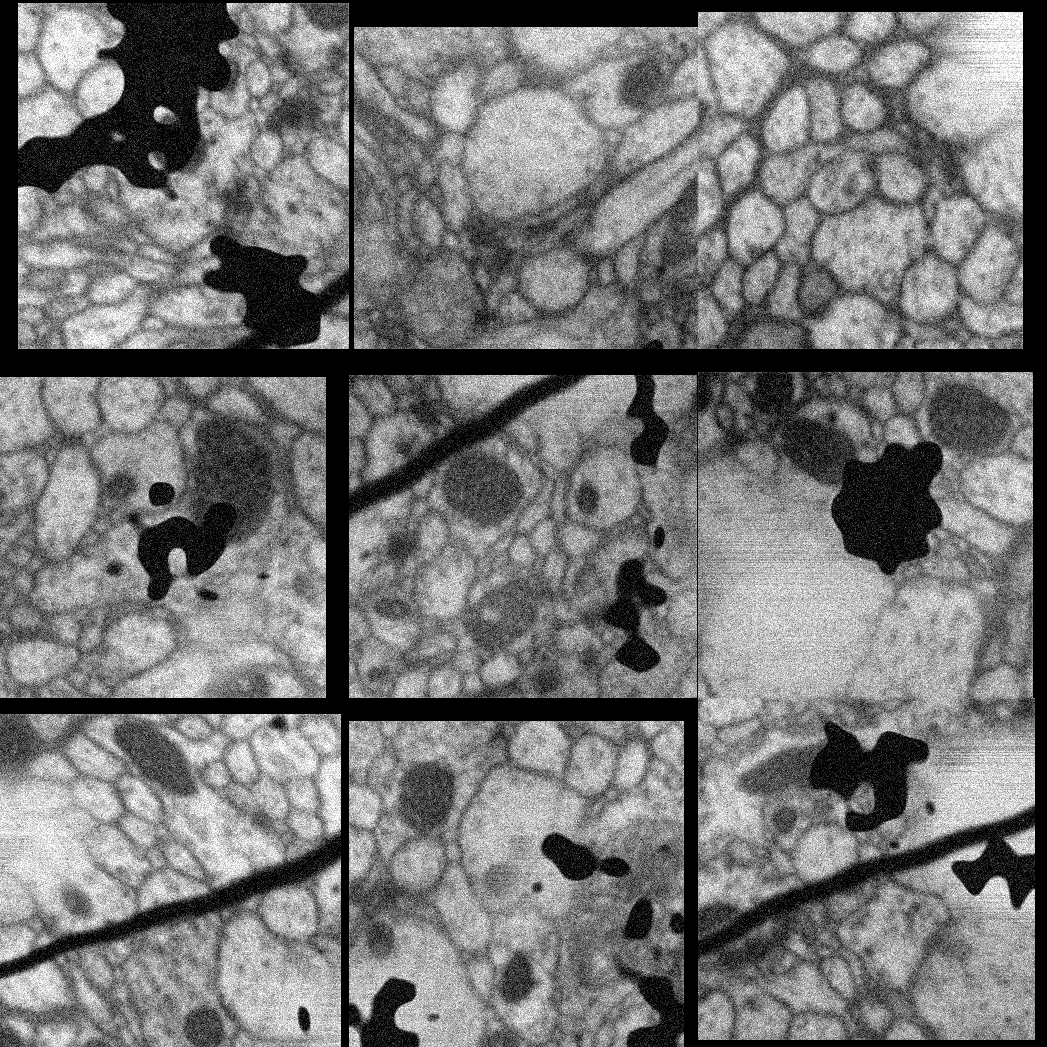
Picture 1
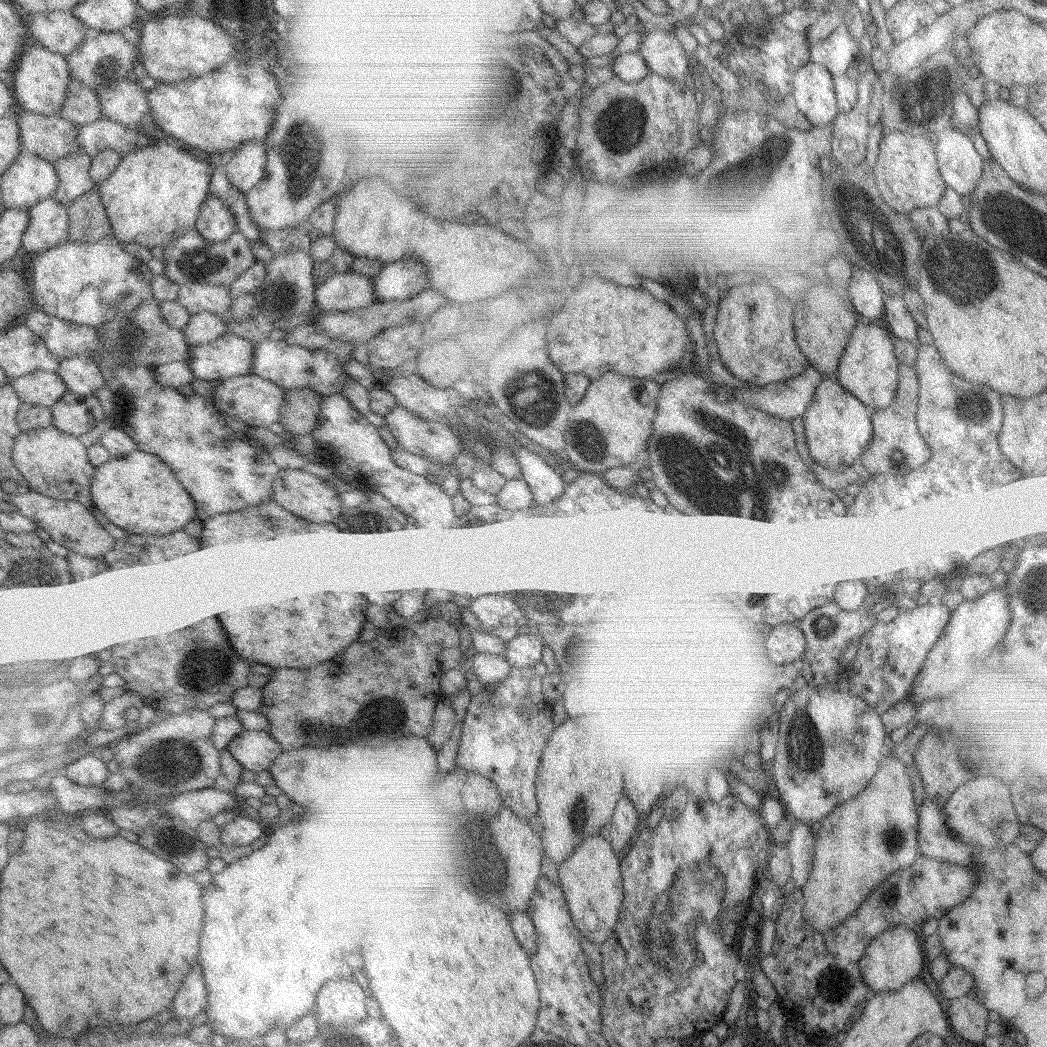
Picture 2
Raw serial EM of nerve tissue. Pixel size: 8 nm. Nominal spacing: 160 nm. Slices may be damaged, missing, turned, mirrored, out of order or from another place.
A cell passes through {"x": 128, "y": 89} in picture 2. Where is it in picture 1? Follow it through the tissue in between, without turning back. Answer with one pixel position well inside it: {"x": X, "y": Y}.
{"x": 860, "y": 108}

